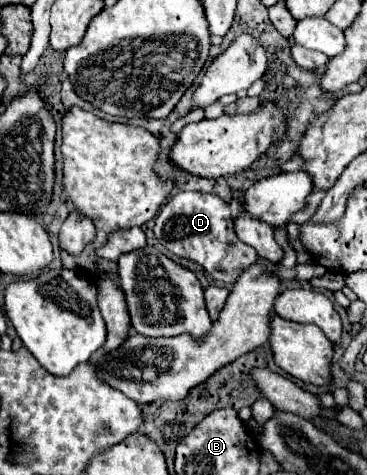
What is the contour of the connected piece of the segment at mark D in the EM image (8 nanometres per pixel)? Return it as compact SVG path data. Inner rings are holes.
M184 191L170 197L156 215L154 235L170 253L202 265L214 279L224 283L236 283L236 279L258 261L256 251L238 239L228 203L210 193Z

